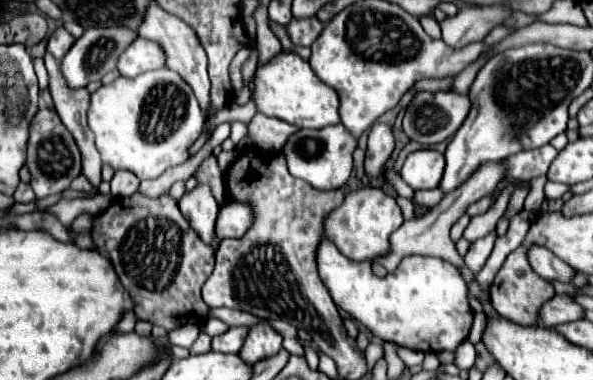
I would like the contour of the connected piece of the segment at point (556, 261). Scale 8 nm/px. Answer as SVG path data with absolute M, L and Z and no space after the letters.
M530 244L526 248L526 256L528 256L532 270L544 280L568 282L576 274L572 266L568 266L564 260L560 260L554 252L548 252L548 248L544 248L544 246Z

